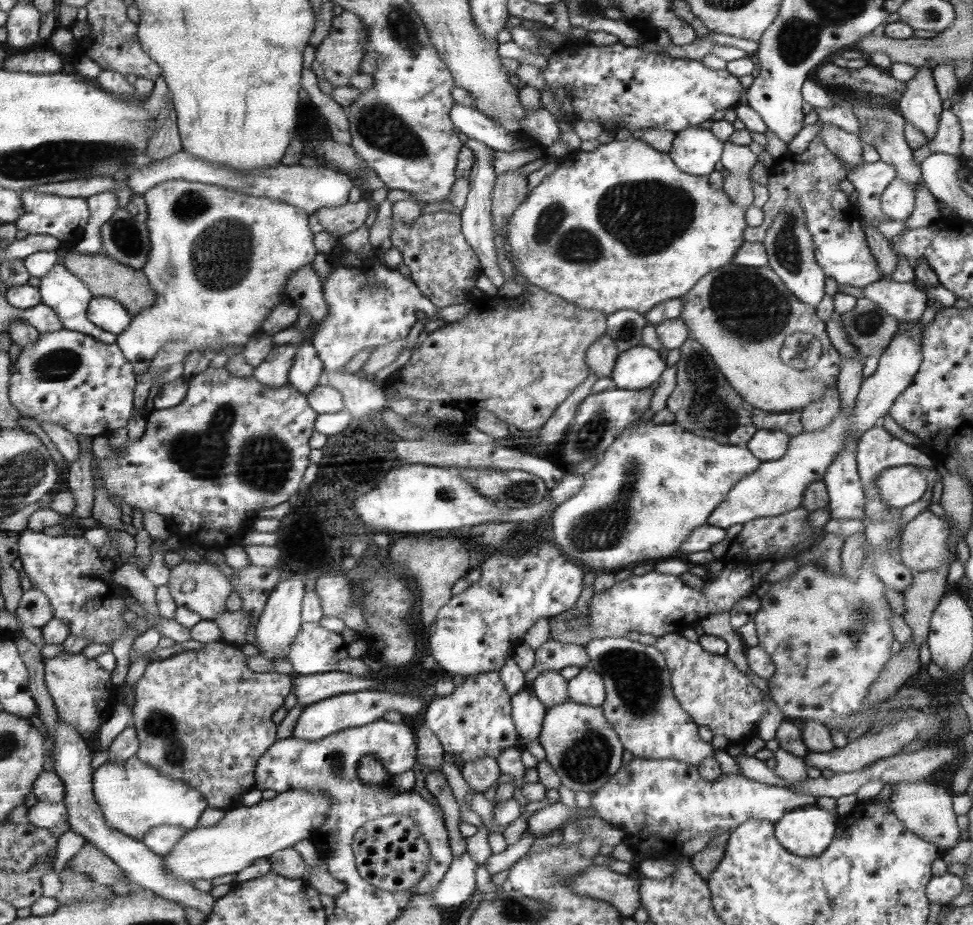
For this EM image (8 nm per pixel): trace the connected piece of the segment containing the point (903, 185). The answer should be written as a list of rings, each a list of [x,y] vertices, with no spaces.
[[[894,176],[880,196],[883,214],[888,220],[905,221],[913,210],[914,194],[912,186],[907,181]]]

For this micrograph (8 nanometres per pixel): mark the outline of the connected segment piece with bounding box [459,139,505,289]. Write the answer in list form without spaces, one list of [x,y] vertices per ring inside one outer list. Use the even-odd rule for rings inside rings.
[[[466,140],[465,146],[472,150],[474,163],[468,176],[468,193],[464,207],[461,209],[460,231],[466,240],[466,243],[475,253],[480,264],[482,275],[489,279],[489,282],[498,289],[505,282],[503,274],[497,265],[497,252],[493,245],[492,216],[490,215],[491,193],[494,187],[496,174],[492,169],[492,152],[493,150],[476,140]]]

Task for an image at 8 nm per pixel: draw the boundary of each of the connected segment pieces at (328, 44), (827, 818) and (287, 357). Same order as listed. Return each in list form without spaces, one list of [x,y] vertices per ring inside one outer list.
[[[342,11],[332,18],[329,34],[315,47],[315,56],[310,70],[317,79],[327,80],[332,87],[349,85],[349,80],[359,73],[363,55],[374,48],[368,37],[368,28],[353,12]]]
[[[803,805],[775,824],[775,838],[790,853],[819,856],[836,836],[839,816],[815,805]]]
[[[293,341],[282,346],[274,345],[271,353],[268,353],[254,369],[253,378],[260,384],[268,385],[269,388],[281,388],[288,384],[288,372],[294,361],[293,355]]]

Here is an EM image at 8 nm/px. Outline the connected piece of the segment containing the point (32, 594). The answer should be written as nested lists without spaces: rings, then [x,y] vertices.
[[[36,588],[25,591],[20,605],[17,607],[17,620],[42,629],[53,617],[54,610],[49,597]]]

